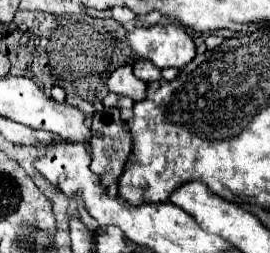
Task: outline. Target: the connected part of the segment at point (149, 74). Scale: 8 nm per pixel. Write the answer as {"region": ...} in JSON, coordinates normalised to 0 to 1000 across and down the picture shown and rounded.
{"region":[[[507,233],[493,249],[493,289],[530,312],[530,320],[589,320],[596,312],[596,281],[559,249],[559,241],[530,241],[530,233]]]}

